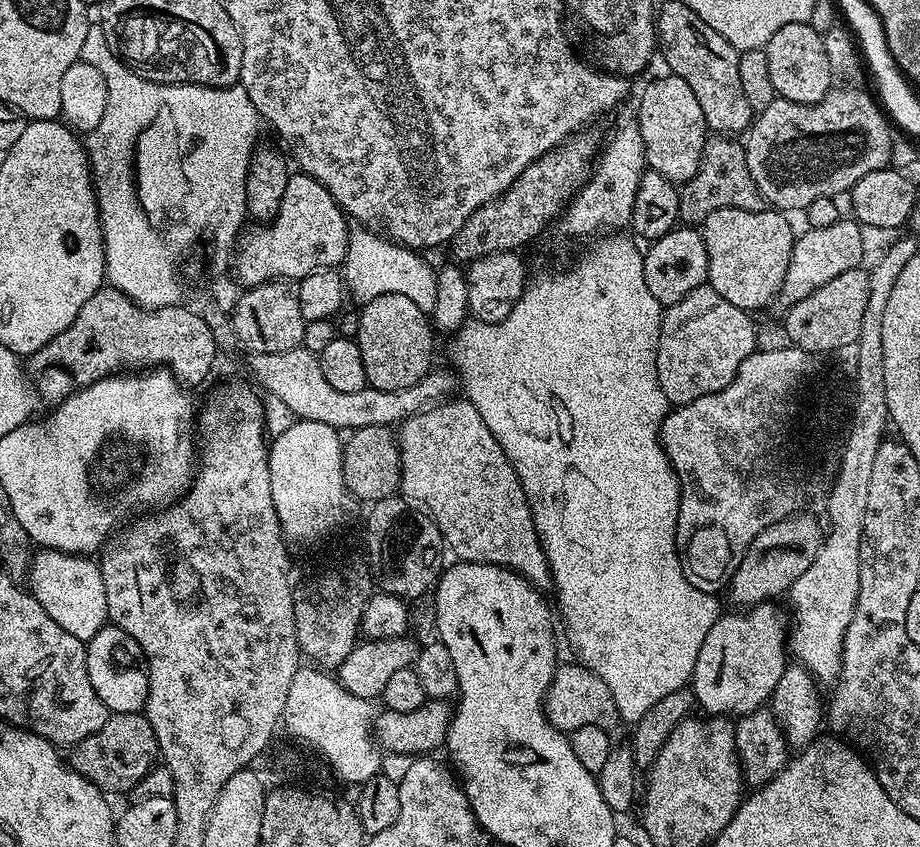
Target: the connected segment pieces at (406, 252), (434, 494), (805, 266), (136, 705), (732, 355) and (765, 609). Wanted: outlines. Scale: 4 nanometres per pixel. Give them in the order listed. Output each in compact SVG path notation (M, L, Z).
M356 226L348 234L348 250L342 265L344 286L349 297L357 300L357 305L369 304L382 294L406 294L410 302L418 302L421 306L432 306L435 302L437 269L423 260L419 251L403 247L371 228Z
M449 398L436 408L416 413L398 428L400 449L399 491L405 500L419 506L431 516L442 534L447 551L453 557L470 564L497 564L517 572L534 587L548 590L553 587L552 571L544 553L538 530L522 482L502 446L490 434L490 426L482 422L482 414L474 410L468 399Z
M841 218L834 226L808 228L804 233L795 237L790 254L790 266L786 266L786 278L780 287L779 303L791 306L802 302L818 286L826 286L838 274L846 274L846 270L861 267L864 260L864 236L861 225L852 218Z
M106 626L98 630L94 638L87 640L84 653L86 654L86 674L90 674L90 686L94 686L94 694L102 698L109 713L144 711L144 706L148 703L148 663L142 646L138 646L138 642L134 642L134 638L126 634L126 630L115 626Z
M695 288L682 298L682 302L671 305L663 313L660 321L660 337L656 351L656 365L658 366L658 382L662 386L662 394L666 394L669 405L679 406L689 404L698 398L706 398L706 394L718 394L734 382L742 362L751 352L757 351L756 324L753 317L743 312L738 306L726 302L718 290L709 288Z
M769 602L754 604L747 611L732 610L710 626L690 681L696 704L704 711L701 713L712 718L739 718L771 701L774 686L778 686L786 667L786 620L775 606Z

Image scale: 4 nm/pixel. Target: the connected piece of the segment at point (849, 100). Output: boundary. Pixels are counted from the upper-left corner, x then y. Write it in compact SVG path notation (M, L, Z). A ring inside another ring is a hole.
M860 86L833 87L813 104L799 104L778 98L770 102L766 110L755 113L743 141L746 166L750 166L750 178L754 178L754 186L758 186L765 201L773 209L788 214L799 213L808 208L814 198L840 198L868 171L889 167L894 141L893 125L883 107L874 99L873 93L863 92L856 87Z

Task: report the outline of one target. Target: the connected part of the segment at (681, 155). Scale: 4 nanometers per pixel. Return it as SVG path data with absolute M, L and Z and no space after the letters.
M663 74L652 80L640 92L640 129L644 143L644 158L651 171L662 174L677 186L692 180L704 153L704 141L710 135L702 106L694 98L694 90L682 82L682 78Z

